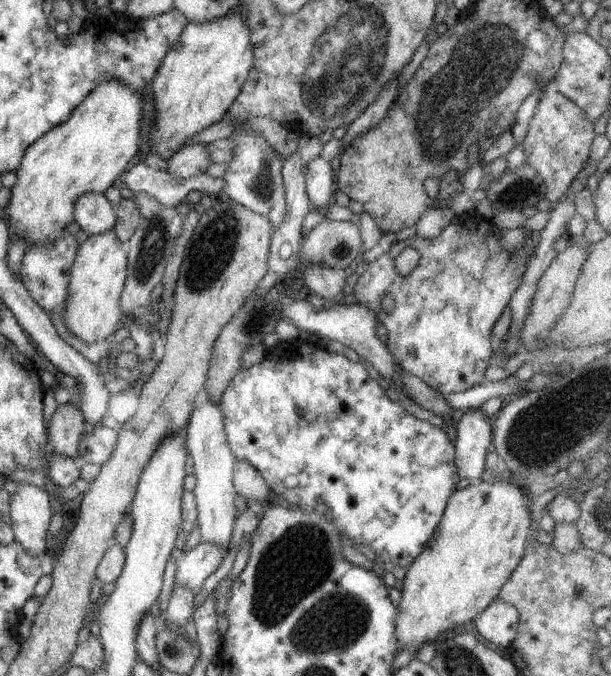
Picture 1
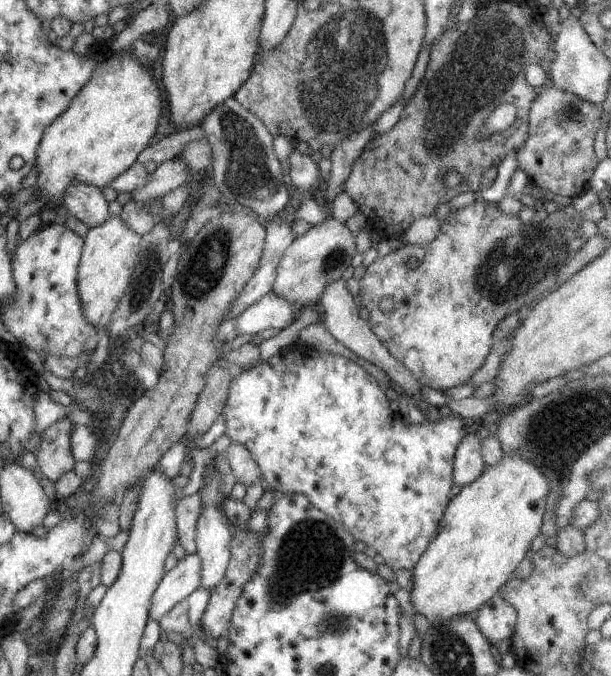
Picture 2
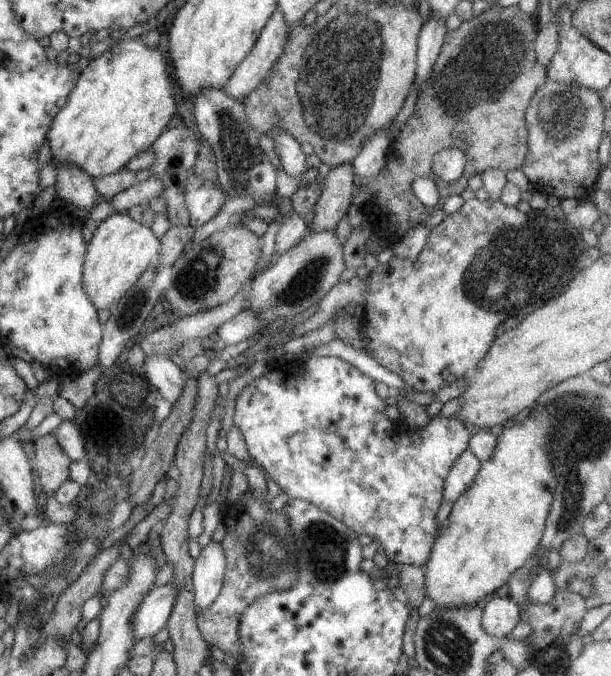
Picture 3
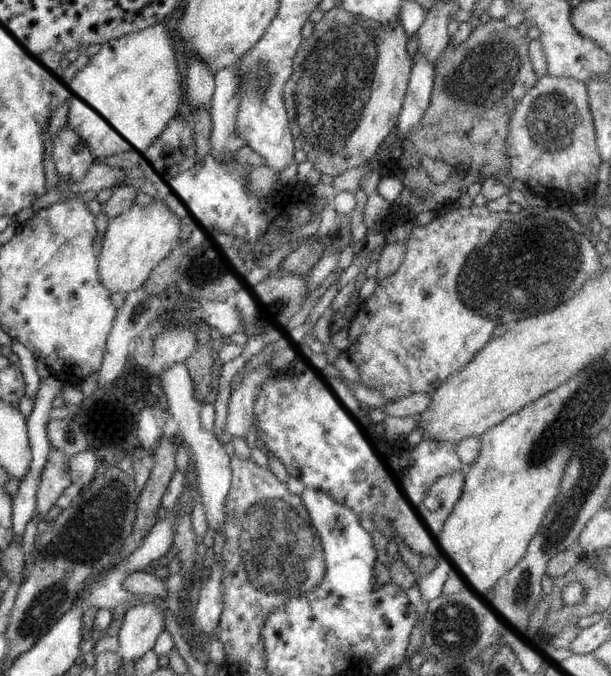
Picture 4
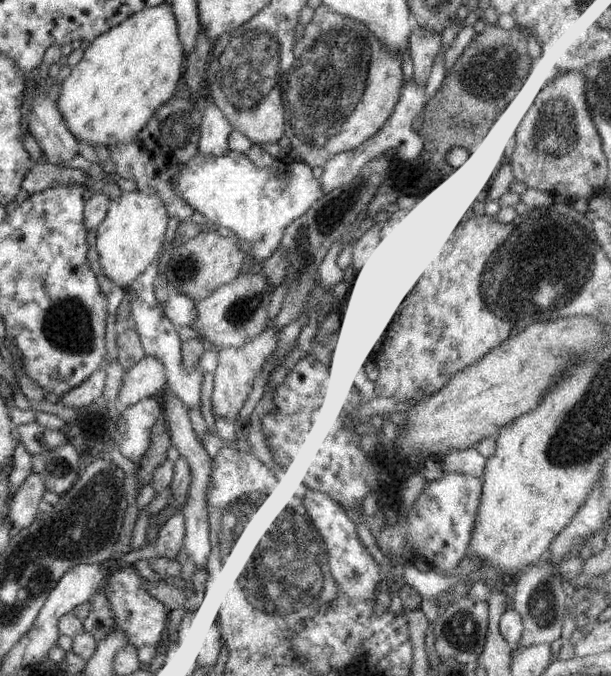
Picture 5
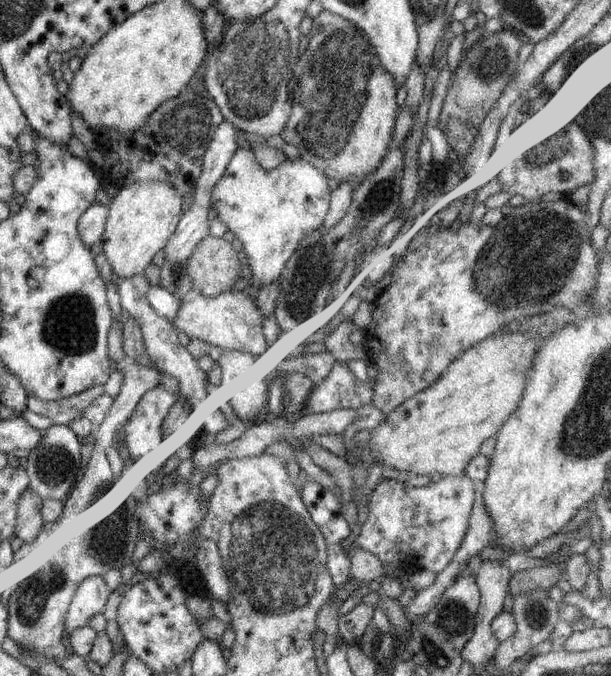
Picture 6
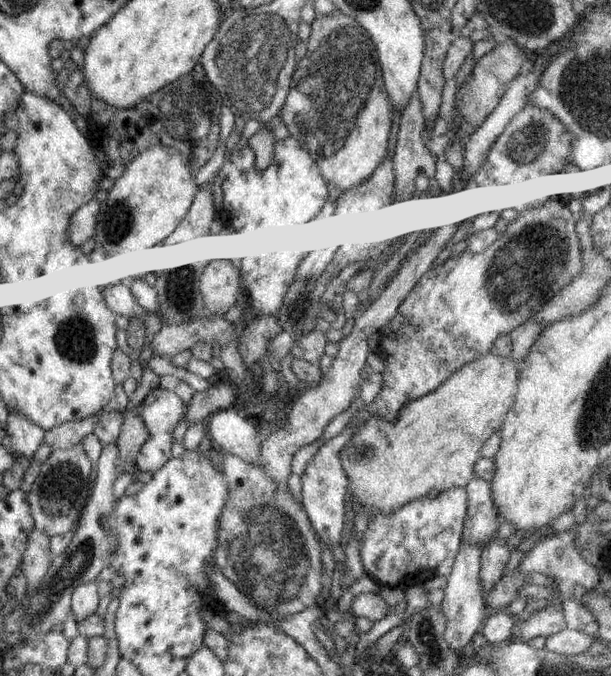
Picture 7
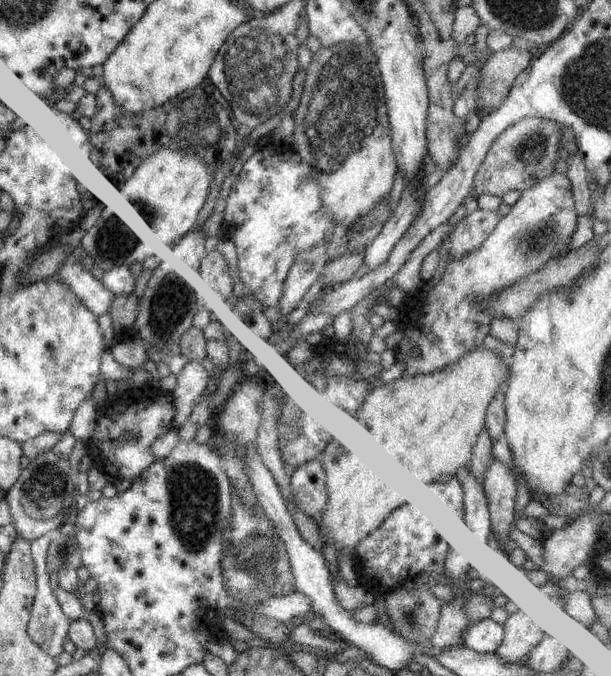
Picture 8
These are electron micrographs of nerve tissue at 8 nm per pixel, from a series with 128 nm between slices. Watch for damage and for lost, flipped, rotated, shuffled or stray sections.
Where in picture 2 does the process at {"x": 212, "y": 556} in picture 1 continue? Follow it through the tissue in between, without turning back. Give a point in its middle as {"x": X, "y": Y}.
{"x": 184, "y": 579}

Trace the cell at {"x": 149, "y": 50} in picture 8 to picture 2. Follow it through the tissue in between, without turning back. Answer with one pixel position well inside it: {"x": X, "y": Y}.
{"x": 98, "y": 138}

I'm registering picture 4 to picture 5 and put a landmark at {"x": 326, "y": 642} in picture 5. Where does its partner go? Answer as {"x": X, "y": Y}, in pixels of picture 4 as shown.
{"x": 320, "y": 627}

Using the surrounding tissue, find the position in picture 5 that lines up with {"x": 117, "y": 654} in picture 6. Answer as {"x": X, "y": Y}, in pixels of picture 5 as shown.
{"x": 96, "y": 637}

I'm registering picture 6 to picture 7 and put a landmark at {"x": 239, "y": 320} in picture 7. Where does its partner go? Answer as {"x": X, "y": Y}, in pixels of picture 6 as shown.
{"x": 232, "y": 307}

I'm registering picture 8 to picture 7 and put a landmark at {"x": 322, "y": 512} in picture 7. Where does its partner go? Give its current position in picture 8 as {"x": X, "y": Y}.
{"x": 310, "y": 513}

